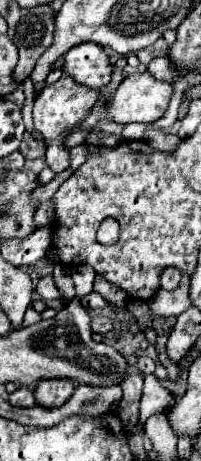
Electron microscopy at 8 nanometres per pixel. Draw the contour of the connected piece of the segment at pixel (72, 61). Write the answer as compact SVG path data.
M84 42L82 46L74 46L62 56L62 74L70 76L74 82L98 90L100 86L110 82L112 66L108 62L108 54L102 46L94 42Z

